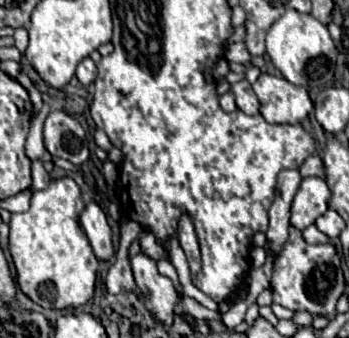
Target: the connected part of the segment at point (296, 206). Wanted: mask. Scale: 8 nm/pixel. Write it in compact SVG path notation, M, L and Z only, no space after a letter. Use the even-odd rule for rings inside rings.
M303 178L293 202L291 202L291 224L299 230L313 224L325 210L331 192L323 178Z

